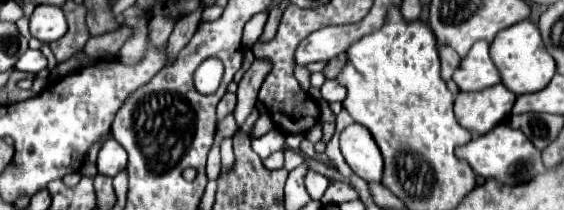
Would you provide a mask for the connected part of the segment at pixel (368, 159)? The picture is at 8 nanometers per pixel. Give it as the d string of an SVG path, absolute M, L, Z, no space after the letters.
M358 123L348 125L340 135L340 149L346 163L358 177L368 183L382 181L382 155L366 127Z

